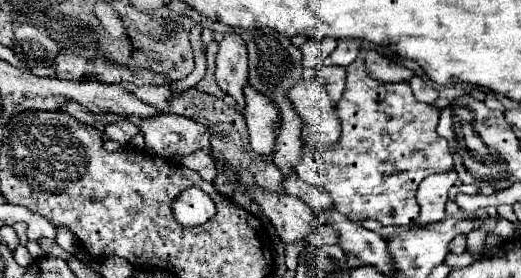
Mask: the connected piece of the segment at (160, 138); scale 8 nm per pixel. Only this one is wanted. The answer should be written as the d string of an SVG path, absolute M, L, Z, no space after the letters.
M163 113L159 117L139 121L145 137L145 151L157 157L187 155L197 149L207 149L211 129L191 121L189 117Z

